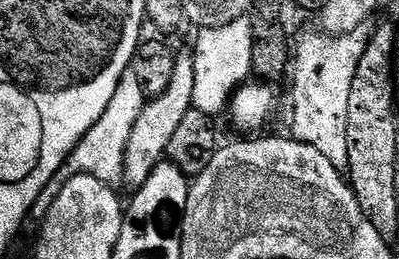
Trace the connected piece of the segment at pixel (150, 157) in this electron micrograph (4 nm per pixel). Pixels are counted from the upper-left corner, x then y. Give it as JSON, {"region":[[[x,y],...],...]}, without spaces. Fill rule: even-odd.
{"region":[[[179,54],[174,61],[172,69],[172,81],[168,83],[168,89],[160,93],[160,97],[149,100],[143,107],[140,117],[136,119],[136,125],[132,127],[132,137],[128,139],[128,149],[124,155],[124,173],[122,178],[125,186],[137,189],[152,177],[152,169],[156,169],[159,163],[166,159],[168,141],[176,133],[180,121],[184,121],[184,113],[188,113],[194,106],[192,101],[192,89],[196,89],[196,69],[194,68],[193,54]]]}

